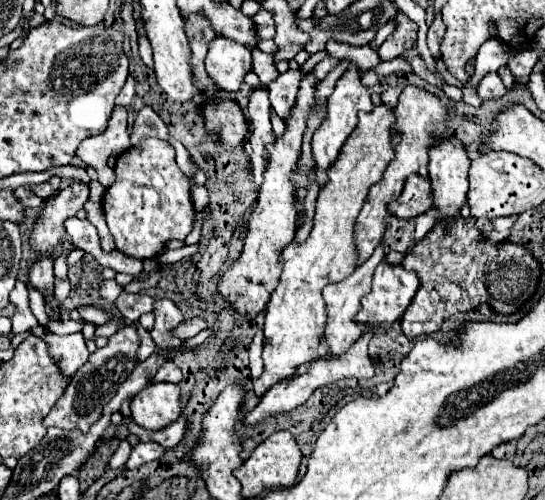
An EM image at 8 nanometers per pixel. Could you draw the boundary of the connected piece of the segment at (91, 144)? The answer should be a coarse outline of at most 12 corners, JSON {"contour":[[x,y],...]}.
{"contour":[[114,109],[106,131],[84,139],[76,157],[96,167],[106,189],[114,183],[112,153],[130,145],[128,111]]}

